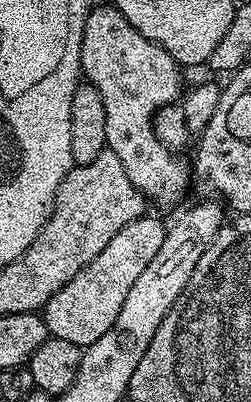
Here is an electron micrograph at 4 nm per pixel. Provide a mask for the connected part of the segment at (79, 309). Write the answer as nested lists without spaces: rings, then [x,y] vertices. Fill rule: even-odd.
[[[152,214],[127,222],[127,226],[123,226],[107,246],[103,246],[103,251],[95,254],[95,258],[91,258],[91,262],[87,262],[87,266],[83,266],[83,270],[79,270],[63,290],[59,290],[59,294],[45,303],[43,319],[50,337],[76,344],[82,350],[99,342],[99,338],[115,326],[115,318],[119,318],[119,310],[123,310],[123,302],[139,274],[143,274],[151,258],[159,254],[166,231],[166,225],[161,225]]]

